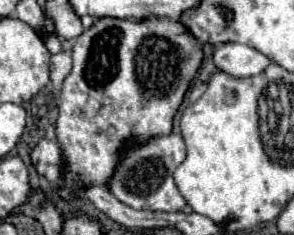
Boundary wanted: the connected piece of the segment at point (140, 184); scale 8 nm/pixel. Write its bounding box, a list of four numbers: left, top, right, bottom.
[110,134,186,212]

